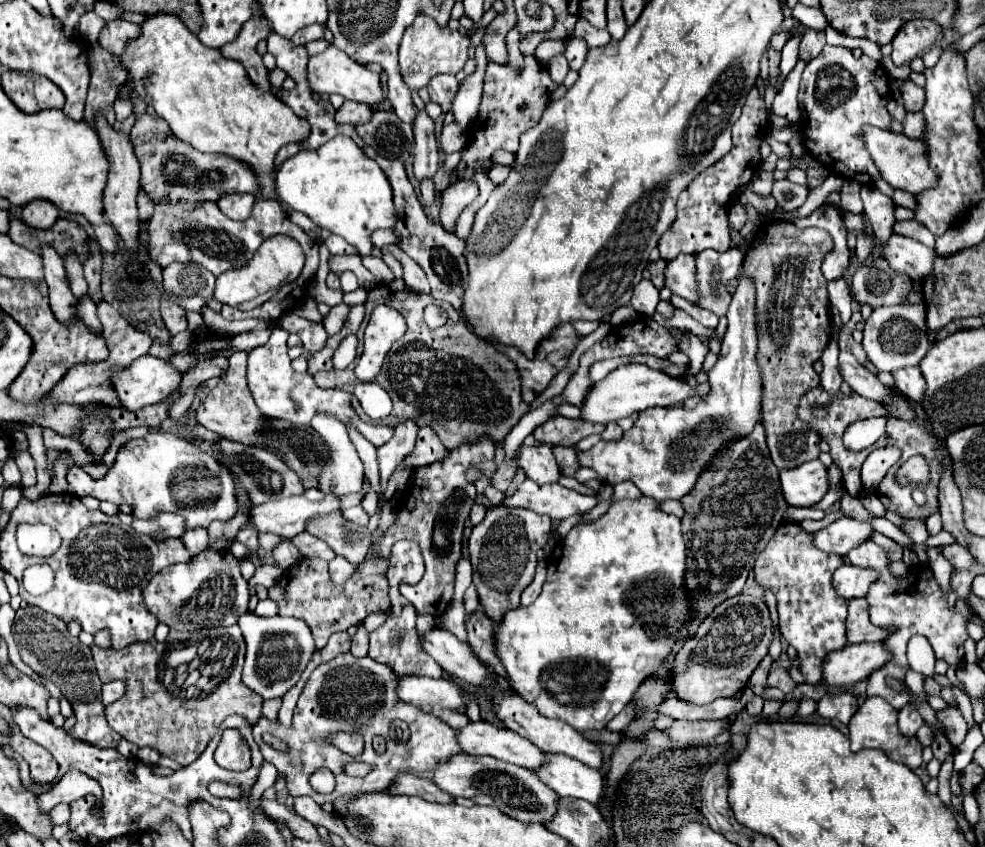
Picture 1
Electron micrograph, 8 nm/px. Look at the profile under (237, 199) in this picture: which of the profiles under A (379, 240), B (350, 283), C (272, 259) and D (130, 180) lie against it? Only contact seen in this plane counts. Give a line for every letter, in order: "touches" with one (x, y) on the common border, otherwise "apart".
A: apart
B: apart
C: apart
D: apart

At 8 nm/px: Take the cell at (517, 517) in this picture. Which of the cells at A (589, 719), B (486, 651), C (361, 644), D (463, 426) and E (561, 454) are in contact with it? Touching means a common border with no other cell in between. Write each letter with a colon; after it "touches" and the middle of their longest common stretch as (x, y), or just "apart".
A: touches (505, 612)
B: touches (488, 616)
C: apart
D: apart
E: apart

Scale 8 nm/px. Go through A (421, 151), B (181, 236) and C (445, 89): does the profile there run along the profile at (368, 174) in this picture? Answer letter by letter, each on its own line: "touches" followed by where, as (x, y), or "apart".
A: apart
B: touches (279, 203)
C: apart

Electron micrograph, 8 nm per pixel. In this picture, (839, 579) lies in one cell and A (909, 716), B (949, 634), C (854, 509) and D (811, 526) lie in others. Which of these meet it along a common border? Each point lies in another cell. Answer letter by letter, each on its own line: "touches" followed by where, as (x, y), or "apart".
A: apart
B: touches (864, 567)
C: apart
D: apart

